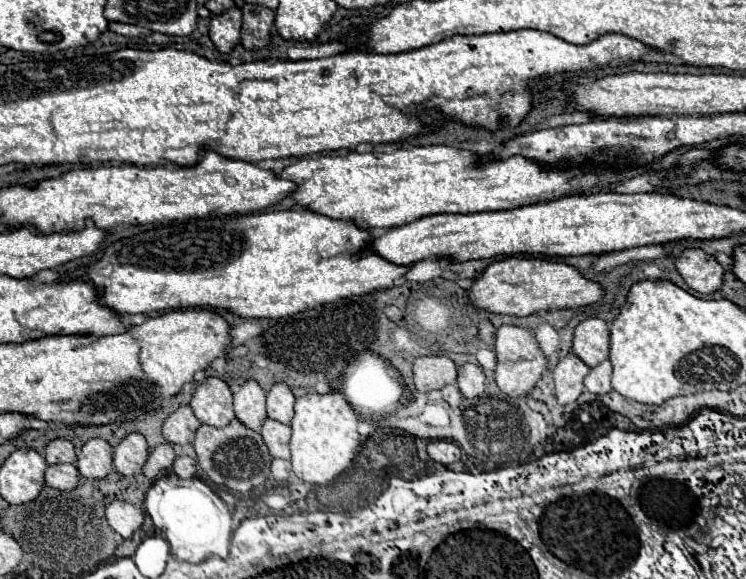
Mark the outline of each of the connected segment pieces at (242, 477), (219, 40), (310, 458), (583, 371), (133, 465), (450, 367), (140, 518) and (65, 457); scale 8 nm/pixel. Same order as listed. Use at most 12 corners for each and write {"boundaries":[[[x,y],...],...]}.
{"boundaries":[[[236,418],[202,424],[194,450],[218,486],[248,492],[270,478],[260,432]],[[230,8],[210,22],[216,50],[230,54],[240,42],[242,12]],[[308,392],[290,422],[292,472],[330,482],[358,452],[340,392]],[[574,354],[554,368],[556,398],[562,406],[584,390],[590,368]],[[128,434],[114,448],[114,468],[136,474],[148,458],[146,438]],[[448,356],[416,358],[414,384],[420,392],[456,384]],[[114,500],[106,508],[110,526],[132,538],[144,512],[130,502]],[[52,440],[44,458],[48,464],[74,464],[70,440]]]}

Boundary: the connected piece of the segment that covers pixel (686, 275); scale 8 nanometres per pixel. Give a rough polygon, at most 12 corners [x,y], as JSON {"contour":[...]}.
{"contour":[[700,248],[684,250],[676,268],[690,288],[714,294],[724,268]]}

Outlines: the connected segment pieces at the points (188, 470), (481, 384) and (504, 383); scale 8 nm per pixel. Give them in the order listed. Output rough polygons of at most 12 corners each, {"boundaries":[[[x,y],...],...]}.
{"boundaries":[[[190,456],[174,460],[172,470],[180,478],[196,474],[196,462]],[[480,366],[458,368],[458,388],[464,398],[476,398],[486,388]],[[496,332],[496,384],[526,396],[546,370],[534,332]]]}

